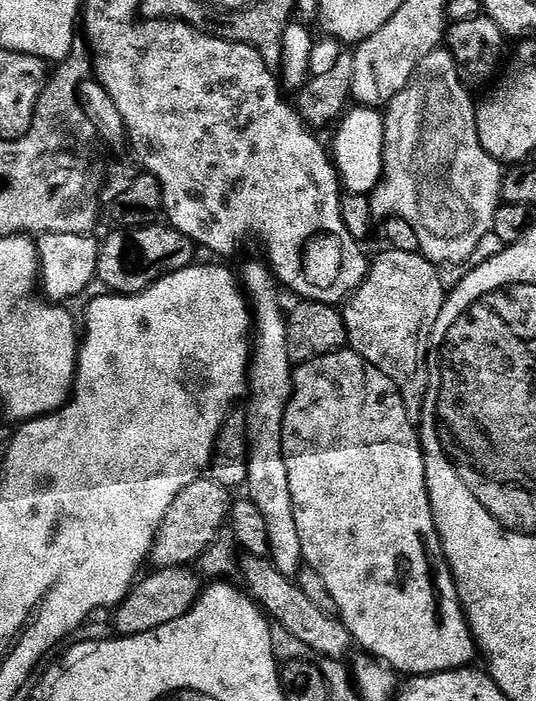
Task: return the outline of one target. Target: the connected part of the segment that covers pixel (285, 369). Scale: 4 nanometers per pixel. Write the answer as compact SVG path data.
M250 260L238 270L238 278L249 299L253 313L253 346L249 361L249 387L246 396L247 414L247 482L248 499L261 511L268 534L269 559L282 574L295 577L302 567L303 556L294 519L290 480L282 450L281 426L284 410L292 395L294 368L288 349L288 324L285 309L280 304L278 282L271 268L263 261Z

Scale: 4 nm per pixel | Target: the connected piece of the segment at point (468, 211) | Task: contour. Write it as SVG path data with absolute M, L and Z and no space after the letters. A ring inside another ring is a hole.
M440 46L435 50L427 52L424 59L419 60L416 64L416 69L413 70L412 76L408 79L407 86L401 90L397 96L392 97L386 105L384 118L384 161L383 161L383 175L379 178L379 183L370 193L371 211L378 217L387 217L391 214L393 217L399 218L404 221L405 225L416 235L416 240L419 251L427 256L433 262L441 262L440 260L460 260L467 252L472 252L475 248L481 245L481 240L485 235L492 231L492 215L483 210L477 204L485 204L488 210L493 209L499 205L502 200L502 169L501 161L493 158L480 144L478 138L478 130L476 129L476 114L474 111L474 100L468 97L469 89L466 87L463 80L458 74L458 66L454 66L454 58L448 53L447 47ZM465 145L472 148L472 168L464 168L464 164L457 167L458 159L463 158ZM460 176L464 176L464 192L460 192Z

